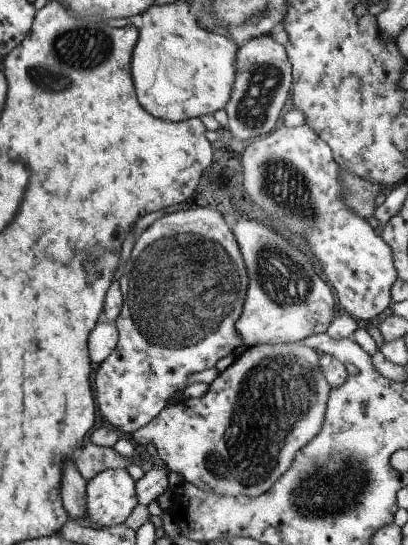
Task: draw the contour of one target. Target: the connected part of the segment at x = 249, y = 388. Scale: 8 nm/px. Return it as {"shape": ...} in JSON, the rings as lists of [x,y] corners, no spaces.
{"shape":[[[300,342],[246,348],[228,369],[218,374],[202,397],[166,406],[150,423],[131,434],[131,441],[138,451],[145,450],[148,443],[155,445],[169,472],[176,471],[198,489],[257,498],[288,471],[296,454],[323,428],[332,387],[323,372],[320,354]]]}

